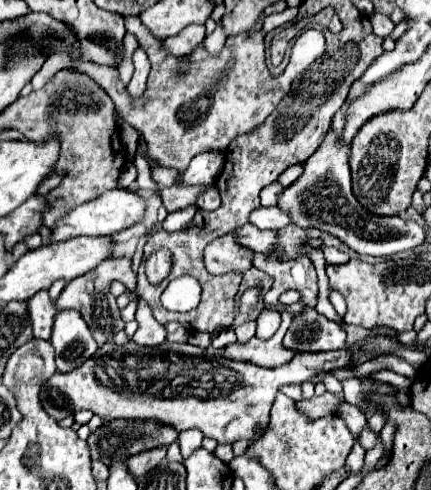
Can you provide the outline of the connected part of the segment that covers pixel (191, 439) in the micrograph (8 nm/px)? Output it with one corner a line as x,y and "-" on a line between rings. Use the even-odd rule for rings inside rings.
185,430
179,434
179,448
181,448
181,456
189,458
197,448
201,448
201,432
197,430

